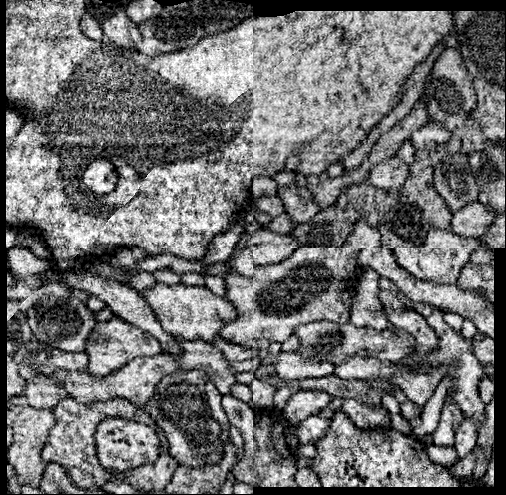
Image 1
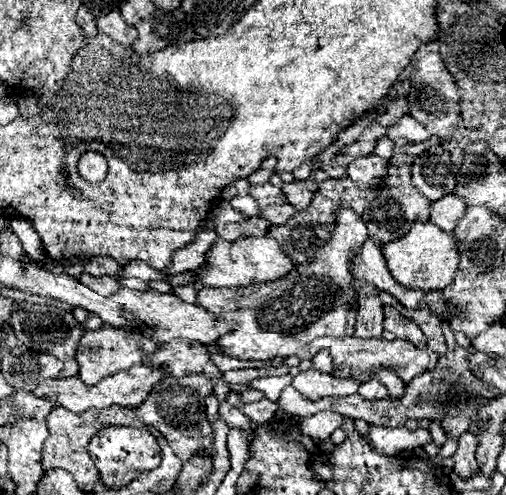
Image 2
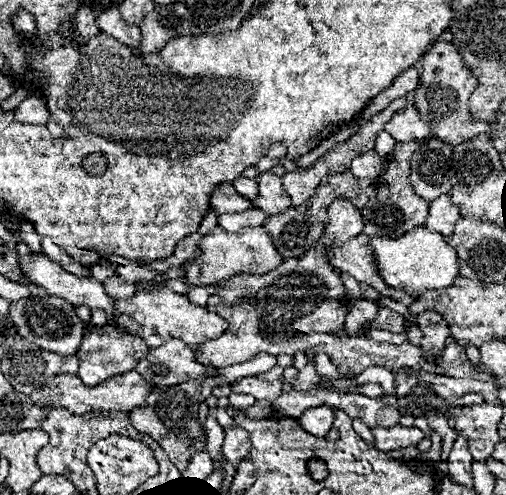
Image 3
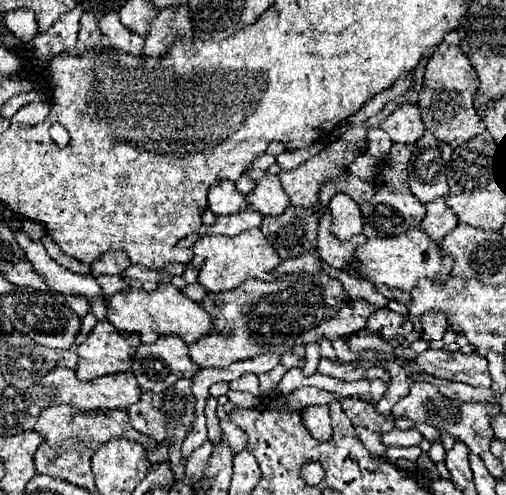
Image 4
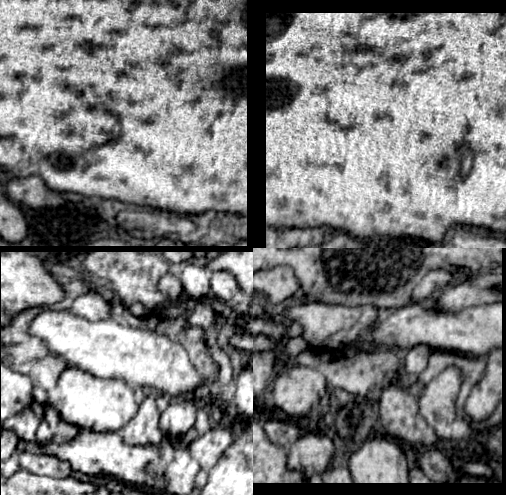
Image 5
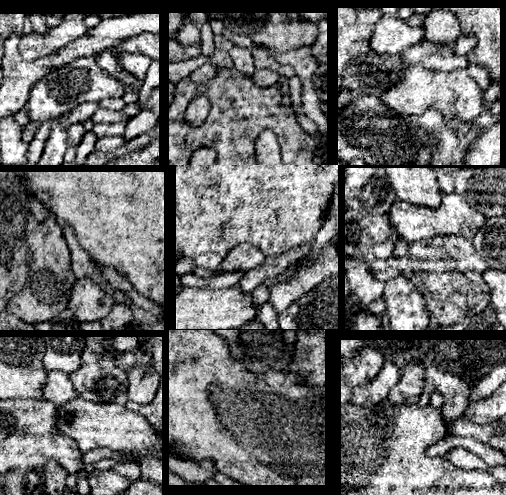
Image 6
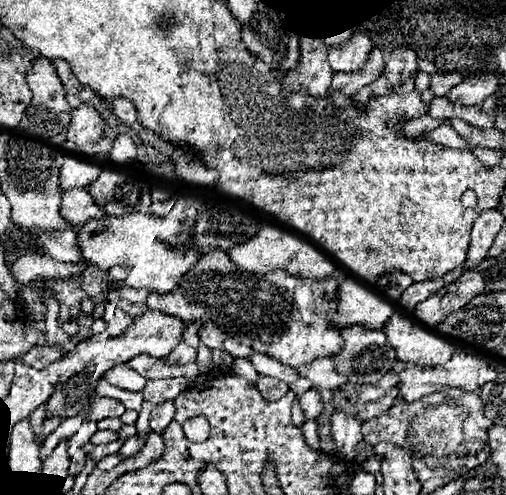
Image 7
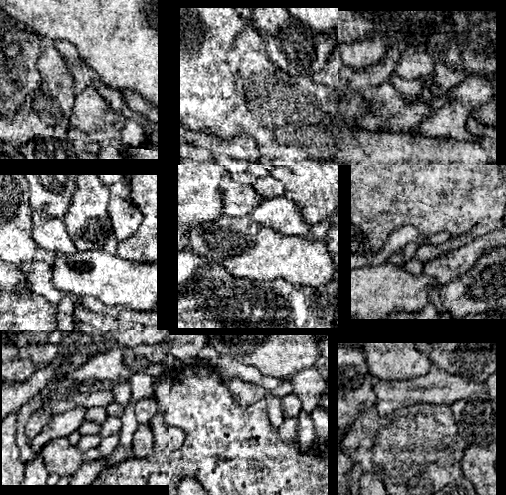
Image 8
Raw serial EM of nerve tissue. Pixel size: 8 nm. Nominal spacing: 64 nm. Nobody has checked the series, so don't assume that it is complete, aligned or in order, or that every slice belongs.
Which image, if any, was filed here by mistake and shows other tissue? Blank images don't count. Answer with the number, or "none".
5

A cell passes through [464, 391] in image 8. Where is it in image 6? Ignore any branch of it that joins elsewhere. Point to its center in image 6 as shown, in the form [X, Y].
[410, 222]

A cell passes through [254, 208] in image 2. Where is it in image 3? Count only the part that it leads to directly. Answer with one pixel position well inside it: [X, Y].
[246, 187]

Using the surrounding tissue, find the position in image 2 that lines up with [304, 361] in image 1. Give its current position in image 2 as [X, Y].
[326, 382]

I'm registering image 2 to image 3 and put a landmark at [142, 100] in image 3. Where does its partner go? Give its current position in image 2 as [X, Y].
[139, 108]

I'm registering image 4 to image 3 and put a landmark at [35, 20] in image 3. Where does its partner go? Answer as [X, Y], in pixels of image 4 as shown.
[35, 21]

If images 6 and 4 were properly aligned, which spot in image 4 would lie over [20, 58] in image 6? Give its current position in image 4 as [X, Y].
[491, 387]

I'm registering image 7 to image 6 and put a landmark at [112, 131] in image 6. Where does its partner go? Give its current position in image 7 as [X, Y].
[113, 448]

